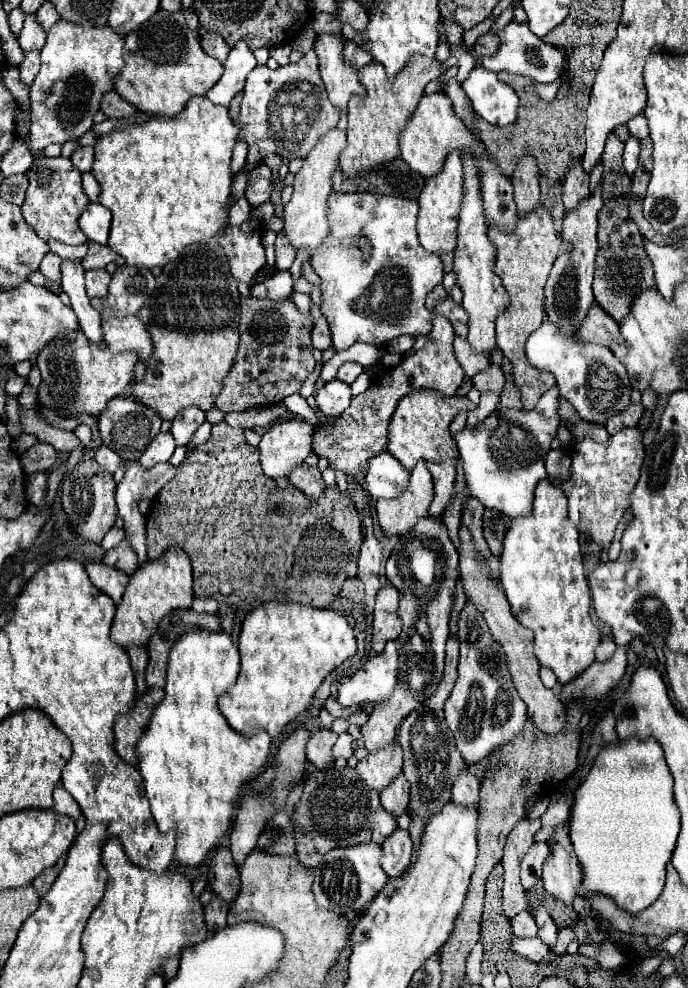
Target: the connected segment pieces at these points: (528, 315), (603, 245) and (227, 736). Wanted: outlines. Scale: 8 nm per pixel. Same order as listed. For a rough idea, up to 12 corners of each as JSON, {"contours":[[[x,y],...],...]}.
{"contours":[[[540,205],[512,233],[488,229],[510,295],[496,343],[524,409],[556,379],[526,359],[544,321],[544,283],[568,241]],[[624,143],[602,155],[604,205],[594,299],[616,321],[654,287],[642,233],[628,217]],[[188,627],[138,771],[176,859],[196,867],[270,755],[218,709],[226,631]]]}

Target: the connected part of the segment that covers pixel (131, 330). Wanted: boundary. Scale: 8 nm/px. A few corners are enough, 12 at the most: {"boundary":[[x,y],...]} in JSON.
{"boundary":[[104,317],[106,345],[150,355],[152,339],[134,317]]}

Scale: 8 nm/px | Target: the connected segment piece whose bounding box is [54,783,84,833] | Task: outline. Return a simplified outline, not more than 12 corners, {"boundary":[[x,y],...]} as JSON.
{"boundary":[[58,783],[54,789],[54,811],[72,817],[78,833],[84,815],[74,797]]}

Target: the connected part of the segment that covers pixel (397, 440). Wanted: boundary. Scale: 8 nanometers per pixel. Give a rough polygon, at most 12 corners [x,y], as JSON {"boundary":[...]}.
{"boundary":[[414,389],[398,401],[388,447],[434,477],[432,517],[454,495],[458,451],[450,423],[468,397]]}

